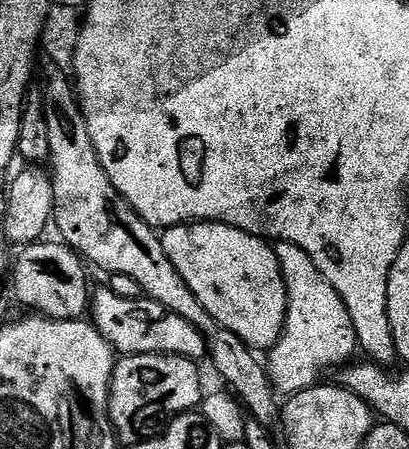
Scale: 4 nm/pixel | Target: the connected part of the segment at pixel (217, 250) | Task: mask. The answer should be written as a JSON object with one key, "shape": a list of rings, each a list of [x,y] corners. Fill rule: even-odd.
{"shape":[[[197,222],[185,226],[169,226],[162,231],[165,256],[181,272],[181,280],[189,284],[193,296],[201,300],[201,308],[217,324],[229,328],[247,346],[256,352],[270,351],[277,344],[281,332],[285,328],[287,315],[287,289],[281,276],[281,264],[277,264],[275,247],[270,241],[253,236],[249,232],[241,232],[223,222]]]}

